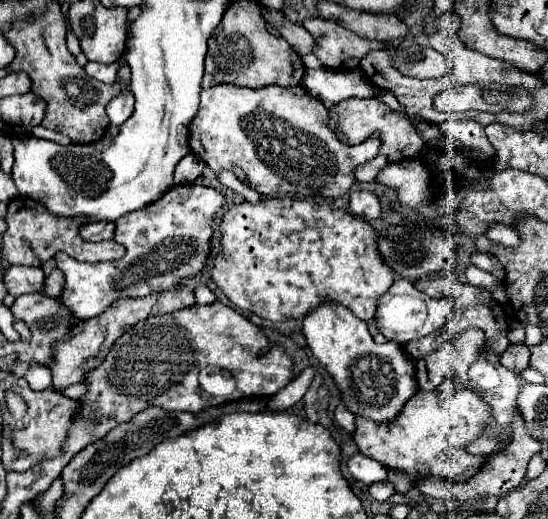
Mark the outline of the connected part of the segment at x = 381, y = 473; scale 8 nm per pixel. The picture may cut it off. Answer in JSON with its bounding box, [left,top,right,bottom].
[347,453,387,485]

